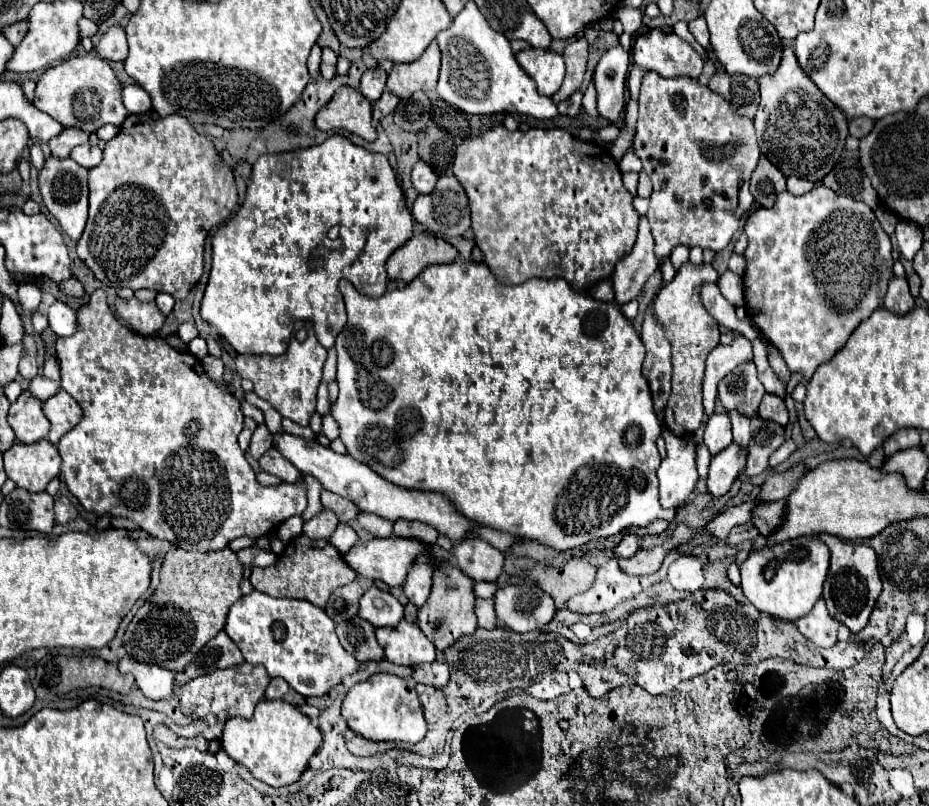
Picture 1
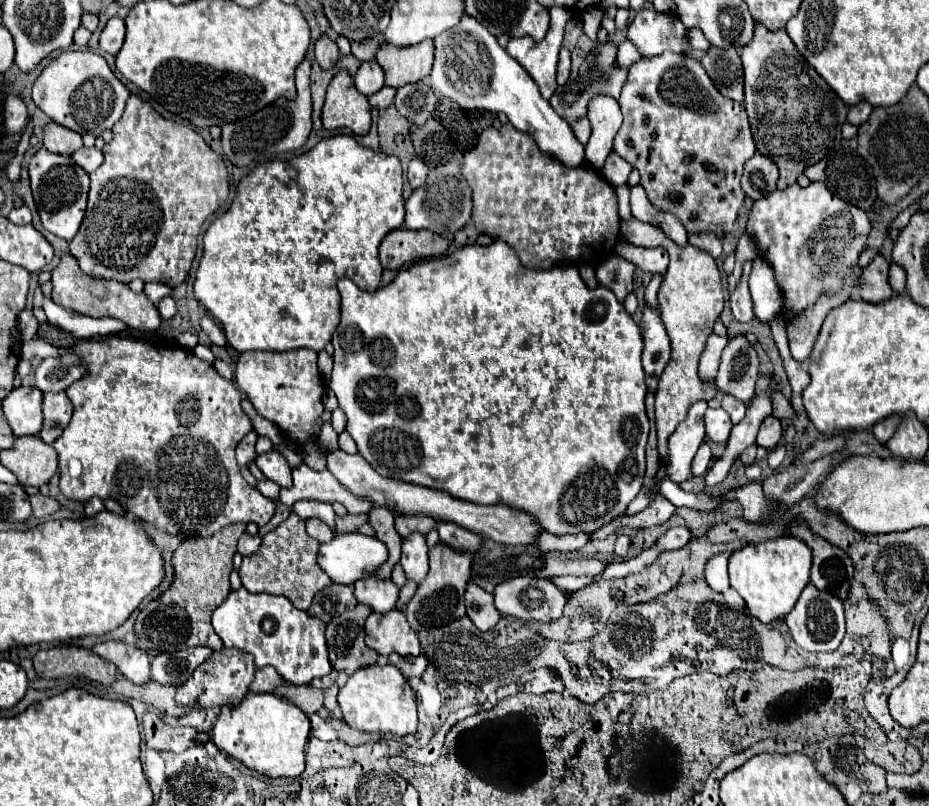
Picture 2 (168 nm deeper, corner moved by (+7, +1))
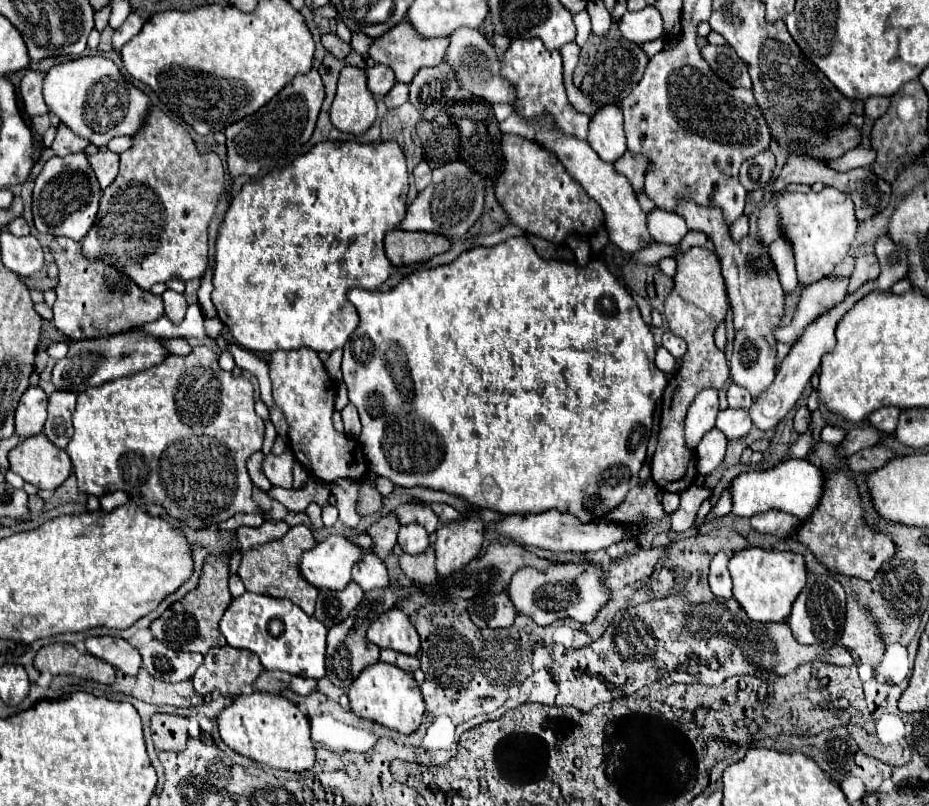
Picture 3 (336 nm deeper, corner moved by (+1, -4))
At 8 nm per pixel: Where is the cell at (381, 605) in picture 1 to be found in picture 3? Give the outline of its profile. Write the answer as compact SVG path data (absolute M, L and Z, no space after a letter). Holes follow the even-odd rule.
M365 550L361 554L361 560L353 566L353 572L351 574L353 574L353 580L363 590L389 586L389 576L387 576L385 562L375 552L371 552L371 550Z

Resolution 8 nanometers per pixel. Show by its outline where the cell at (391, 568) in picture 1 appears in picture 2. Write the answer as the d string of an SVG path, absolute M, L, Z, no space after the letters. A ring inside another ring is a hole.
M347 533L347 535L337 535L333 537L329 543L323 543L319 547L319 561L321 567L325 569L325 573L329 573L329 577L335 583L341 585L349 585L359 581L361 577L367 577L371 573L375 573L385 561L389 559L389 549L383 541L379 541L377 537L369 537L369 535L361 535L361 533Z

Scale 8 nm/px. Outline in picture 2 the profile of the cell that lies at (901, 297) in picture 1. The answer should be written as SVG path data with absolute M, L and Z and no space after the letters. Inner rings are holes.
M879 255L865 267L861 299L869 303L885 303L893 297L893 289L889 285L889 263Z

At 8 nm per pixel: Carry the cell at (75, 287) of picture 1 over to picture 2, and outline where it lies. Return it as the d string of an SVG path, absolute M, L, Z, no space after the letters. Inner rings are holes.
M61 255L61 263L51 273L51 283L53 283L51 299L65 309L79 311L91 317L115 317L127 323L127 327L139 331L155 331L161 325L161 315L157 313L157 307L153 307L143 293L133 293L125 283L119 281L105 281L85 275L79 269L75 257L71 255Z

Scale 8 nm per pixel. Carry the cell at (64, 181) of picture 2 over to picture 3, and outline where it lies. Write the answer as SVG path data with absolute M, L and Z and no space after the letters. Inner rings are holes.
M85 152L53 156L35 178L33 188L33 224L41 234L67 236L81 242L95 222L99 210L101 188Z

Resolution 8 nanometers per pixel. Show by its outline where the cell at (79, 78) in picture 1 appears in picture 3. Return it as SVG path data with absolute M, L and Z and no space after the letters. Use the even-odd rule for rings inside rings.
M83 56L53 66L43 82L43 96L53 114L75 134L87 138L95 146L107 144L115 136L133 136L145 124L149 114L149 98L121 74L113 60L105 56Z

